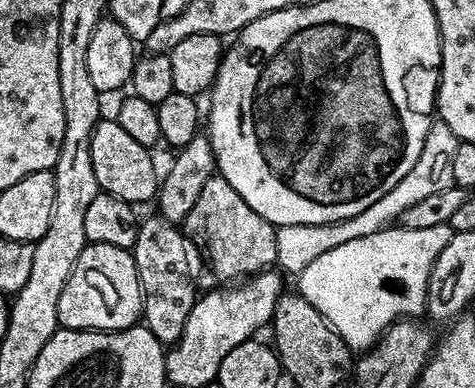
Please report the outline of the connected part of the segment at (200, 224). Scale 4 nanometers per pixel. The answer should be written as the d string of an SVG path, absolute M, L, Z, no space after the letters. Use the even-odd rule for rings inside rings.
M220 177L209 179L207 185L203 185L203 193L199 193L195 205L183 220L183 231L209 254L218 273L229 279L225 281L237 281L276 264L273 224L259 217L259 213L255 213L255 209L251 209L235 189L231 189L229 182Z

